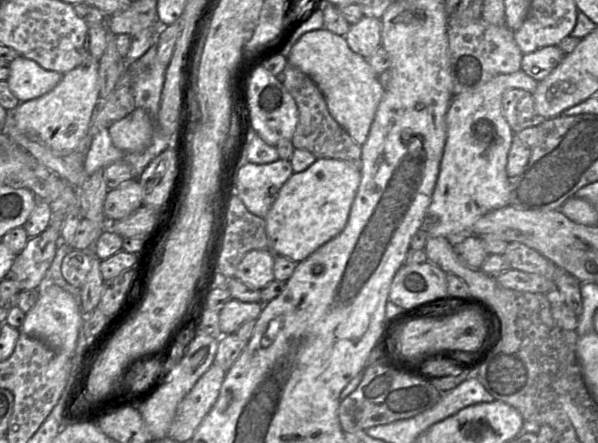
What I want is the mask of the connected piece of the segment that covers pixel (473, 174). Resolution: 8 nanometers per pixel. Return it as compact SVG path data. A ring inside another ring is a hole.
M522 70L500 74L469 92L454 95L446 114L447 136L431 203L427 208L423 229L432 237L456 239L470 234L474 223L486 213L509 205L511 179L507 175L508 153L514 138L502 111L502 95L508 89L523 89L533 93L538 82Z

